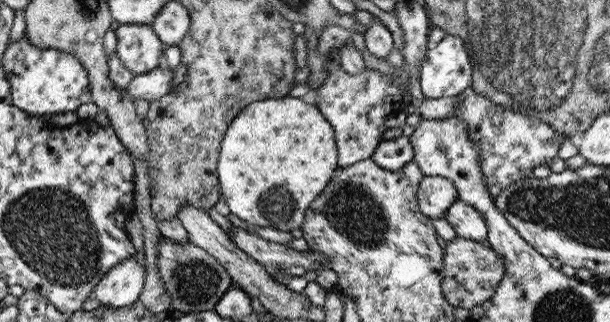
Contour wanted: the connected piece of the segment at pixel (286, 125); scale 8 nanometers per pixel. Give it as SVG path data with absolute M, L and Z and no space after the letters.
M283 96L252 102L228 126L224 140L220 142L215 168L219 192L230 213L244 220L249 227L290 232L301 226L304 212L338 168L334 131L314 104L306 104L300 98Z

